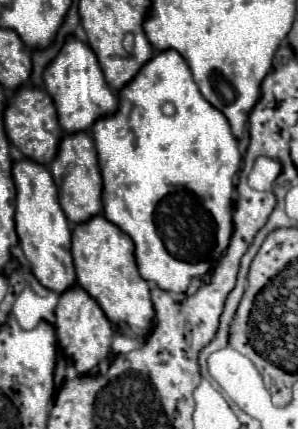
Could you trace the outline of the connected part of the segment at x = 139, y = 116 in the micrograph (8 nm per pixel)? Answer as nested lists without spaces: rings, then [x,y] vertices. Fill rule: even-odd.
[[[173,48],[157,52],[117,96],[117,112],[99,118],[91,126],[103,178],[103,216],[131,236],[139,274],[145,280],[155,280],[159,288],[179,294],[187,290],[191,278],[205,278],[229,246],[233,232],[233,178],[241,164],[237,138],[227,118],[203,98],[187,62]],[[165,102],[175,108],[171,116],[163,112]]]

